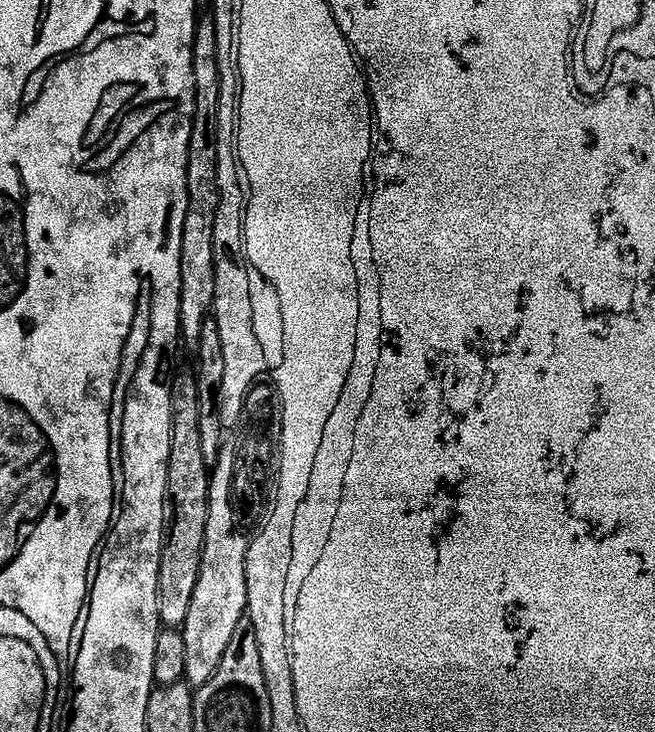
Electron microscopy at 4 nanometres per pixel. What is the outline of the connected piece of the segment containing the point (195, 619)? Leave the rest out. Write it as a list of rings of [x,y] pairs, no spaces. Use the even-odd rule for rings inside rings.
[[[207,522],[204,531],[203,560],[200,563],[198,586],[194,586],[194,598],[190,602],[190,614],[182,626],[184,632],[184,672],[195,682],[210,679],[225,663],[224,655],[233,647],[242,621],[254,610],[250,591],[255,586],[247,580],[239,580],[237,571],[220,572],[220,524]]]

